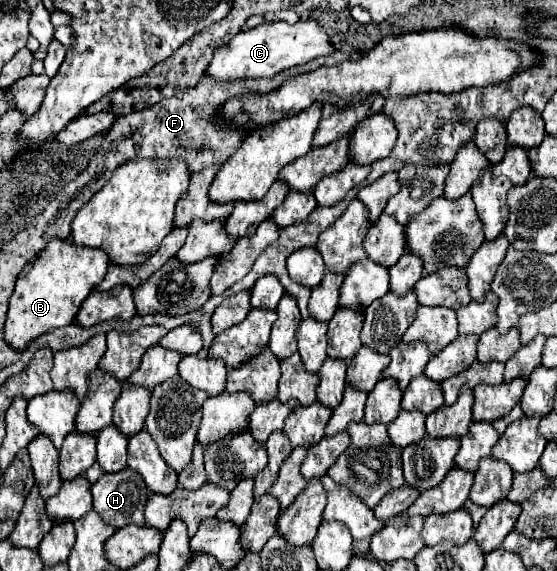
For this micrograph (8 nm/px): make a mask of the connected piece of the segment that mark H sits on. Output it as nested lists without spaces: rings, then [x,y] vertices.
[[[125,468],[117,474],[103,474],[93,486],[93,510],[113,528],[129,524],[145,526],[143,506],[147,502],[147,486],[143,478]]]

